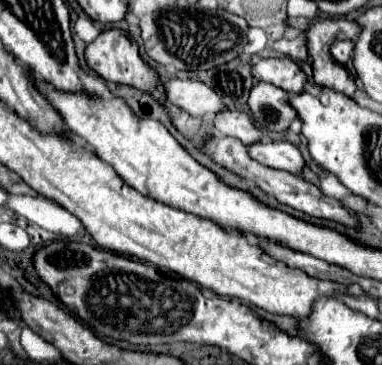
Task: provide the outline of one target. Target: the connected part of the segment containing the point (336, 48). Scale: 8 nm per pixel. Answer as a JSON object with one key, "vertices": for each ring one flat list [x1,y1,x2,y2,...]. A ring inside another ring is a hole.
{"vertices":[[343,40,343,42,337,42,337,44,333,44,333,48,331,48,331,52,333,52,333,58,337,60,337,62,341,62,341,64,347,64,347,60,351,60,351,56,353,56,353,42,351,40]]}

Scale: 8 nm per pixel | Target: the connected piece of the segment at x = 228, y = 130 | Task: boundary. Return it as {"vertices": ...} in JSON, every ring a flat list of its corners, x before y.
{"vertices":[[225,110,225,112,217,114,213,120,213,126,215,126,217,134,237,138,245,146,255,144,265,138,265,134,259,128,255,128,253,120,245,112,237,112,237,110]]}

